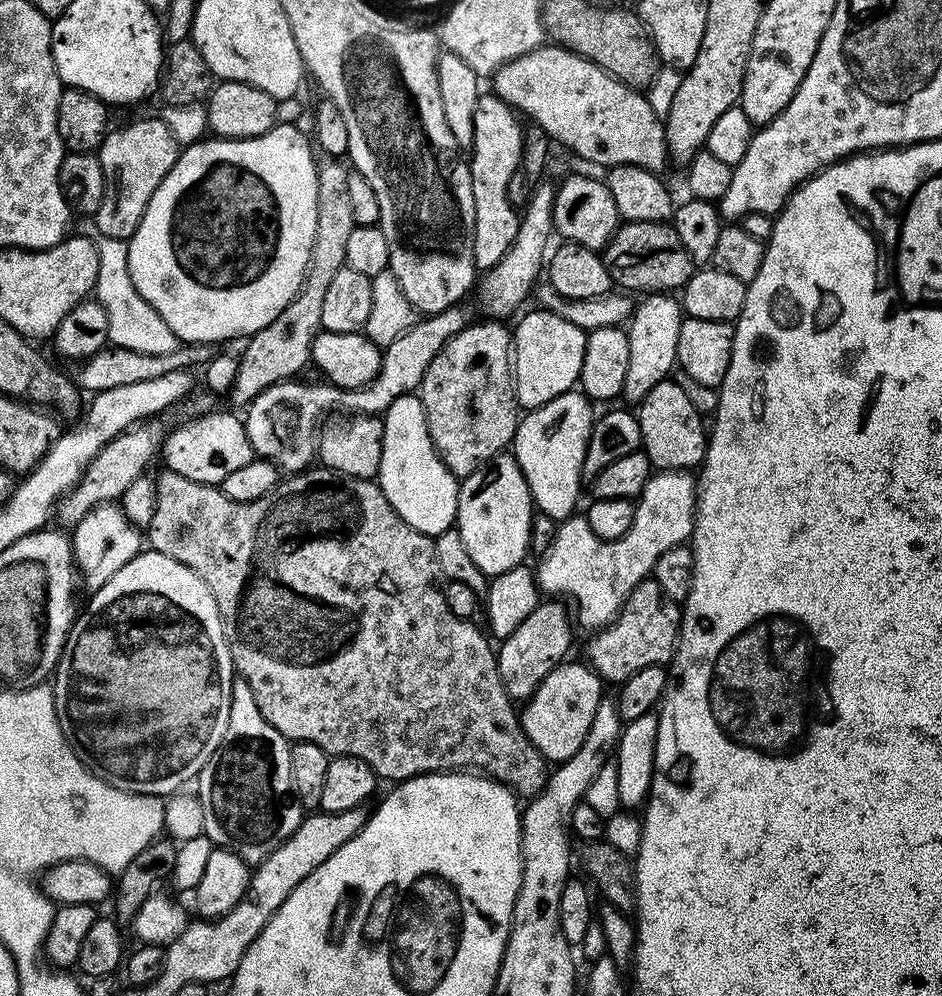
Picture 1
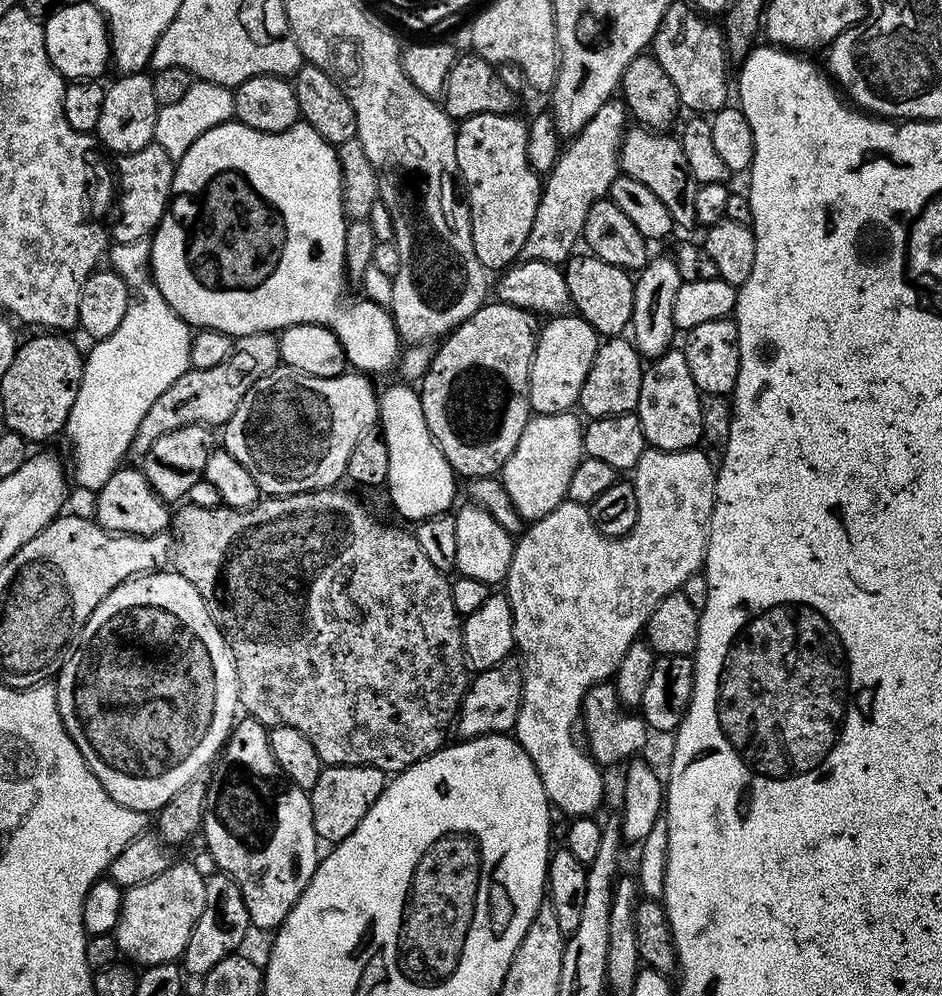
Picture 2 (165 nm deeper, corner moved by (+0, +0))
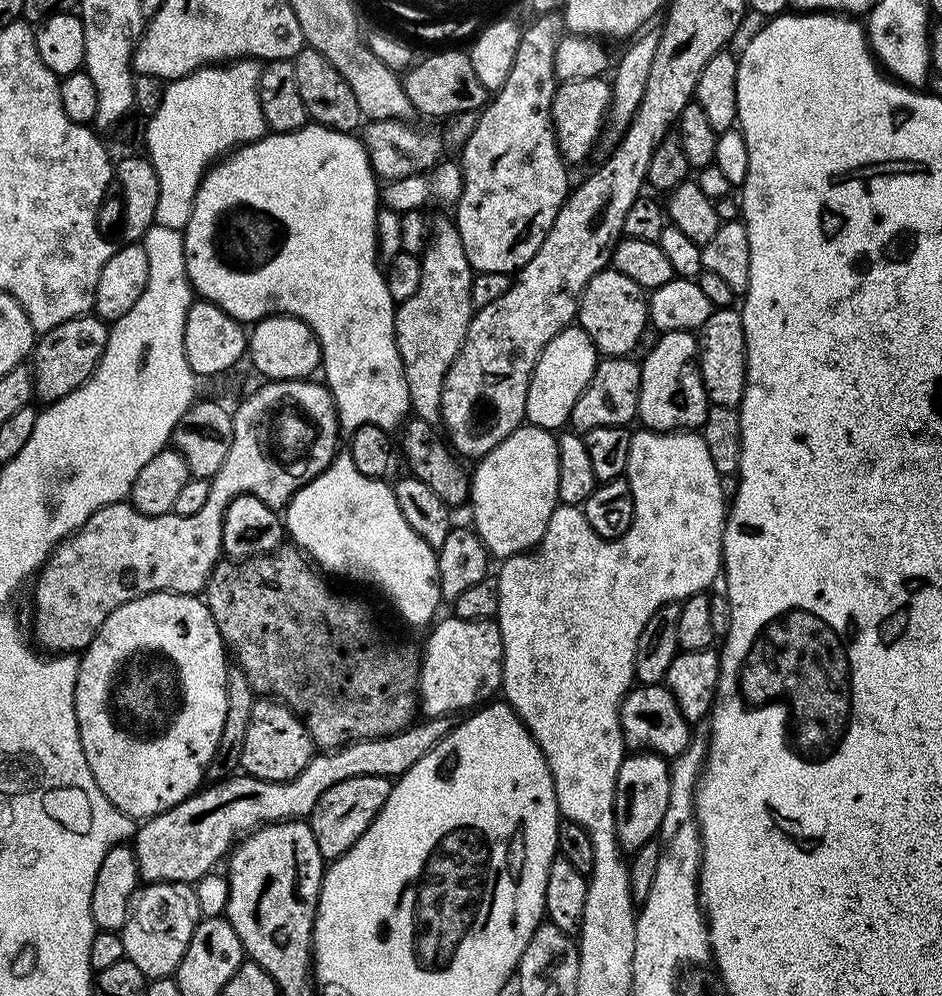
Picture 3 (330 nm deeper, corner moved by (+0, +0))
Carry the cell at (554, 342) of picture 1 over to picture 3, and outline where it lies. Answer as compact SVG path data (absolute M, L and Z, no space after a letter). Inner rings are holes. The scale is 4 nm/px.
M579 326L563 328L540 352L526 394L525 421L534 428L560 430L571 421L572 411L582 398L598 363L596 344Z

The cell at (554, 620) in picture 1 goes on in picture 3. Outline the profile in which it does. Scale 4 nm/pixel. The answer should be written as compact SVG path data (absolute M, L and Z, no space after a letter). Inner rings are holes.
M430 716L421 719L419 722L413 722L407 728L403 728L400 732L396 732L393 736L379 736L378 738L370 738L369 740L355 740L352 744L344 744L341 748L333 748L331 750L317 751L306 766L306 770L302 770L302 774L298 774L293 780L283 780L282 782L270 782L269 780L259 780L247 774L233 774L227 780L218 780L209 783L207 786L201 787L199 791L183 800L178 806L174 806L170 810L166 810L157 816L147 817L143 821L144 824L135 829L134 832L134 847L136 850L136 861L138 862L138 870L140 871L141 881L145 885L156 883L184 883L195 885L197 880L208 872L213 871L217 867L216 863L223 861L229 855L230 849L234 842L248 835L249 832L256 831L257 828L266 824L279 824L285 820L304 820L311 817L314 806L318 806L318 798L322 798L322 794L326 794L326 790L330 790L330 786L338 786L338 782L346 782L346 778L362 778L363 776L386 776L389 778L398 778L406 770L410 770L410 766L414 766L414 762L418 762L418 758L426 758L426 754L430 754L430 750L434 750L434 746L438 746L452 731L454 724L447 716Z

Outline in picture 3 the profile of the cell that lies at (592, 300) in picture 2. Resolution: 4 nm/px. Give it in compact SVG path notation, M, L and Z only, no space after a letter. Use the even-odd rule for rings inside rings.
M611 266L604 268L586 286L580 296L578 326L596 344L596 351L601 357L631 357L632 347L644 336L644 327L649 327L648 296L638 282L626 278L618 269Z

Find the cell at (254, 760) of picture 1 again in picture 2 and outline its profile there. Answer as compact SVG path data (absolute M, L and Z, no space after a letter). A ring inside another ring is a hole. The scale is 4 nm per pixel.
M251 718L237 719L232 725L228 741L215 761L216 773L207 781L202 837L203 847L214 858L217 869L223 875L230 876L242 890L251 927L275 930L284 923L306 890L310 878L314 878L318 863L318 837L312 817L312 797L281 772L270 750L268 734L269 729L265 725Z

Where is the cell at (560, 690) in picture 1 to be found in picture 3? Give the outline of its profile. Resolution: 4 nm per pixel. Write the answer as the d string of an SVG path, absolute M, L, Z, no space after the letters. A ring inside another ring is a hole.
M637 683L629 688L620 704L620 725L624 743L629 749L657 752L665 758L675 758L682 754L694 735L693 725L682 718L682 710L678 710L678 702L674 702L674 696L665 683Z

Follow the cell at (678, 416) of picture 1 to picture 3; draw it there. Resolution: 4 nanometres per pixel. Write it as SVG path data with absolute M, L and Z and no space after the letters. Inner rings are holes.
M665 332L659 339L660 341L649 350L648 360L639 361L642 374L636 411L639 423L644 423L641 425L650 432L687 432L703 429L710 405L700 377L697 337L691 332Z

